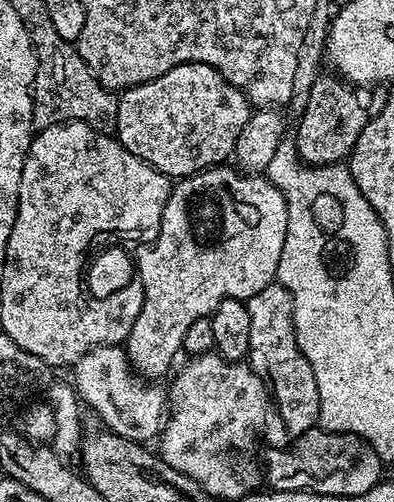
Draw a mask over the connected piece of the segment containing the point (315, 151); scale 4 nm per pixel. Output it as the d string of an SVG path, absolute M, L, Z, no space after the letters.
M329 74L330 76L321 76L317 81L314 82L313 85L309 88L309 93L305 96L305 109L301 112L301 121L297 124L297 136L295 135L295 143L297 145L297 152L301 155L302 161L306 164L339 164L342 163L348 157L349 153L353 151L353 147L357 144L357 139L359 138L359 134L363 134L363 126L367 126L367 122L369 121L369 117L374 115L375 112L375 104L373 108L373 96L372 91L369 90L361 90L358 91L354 85L338 78L336 75Z

